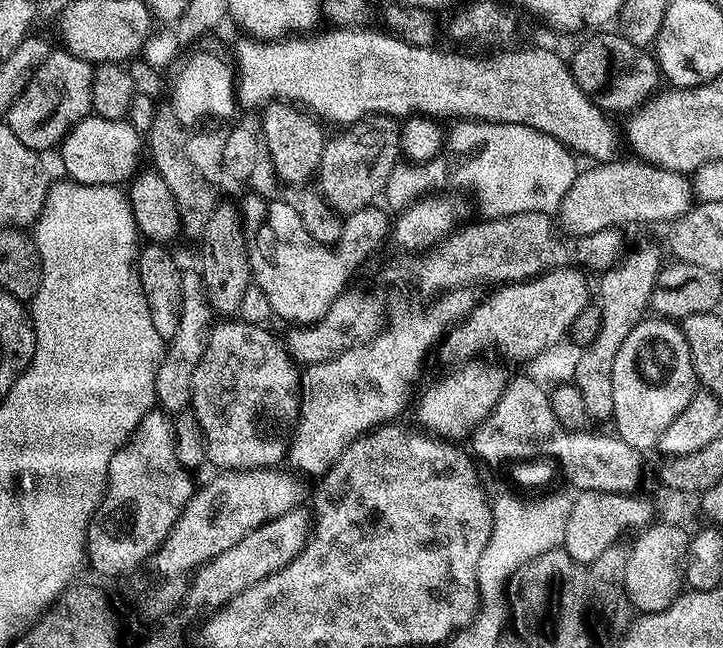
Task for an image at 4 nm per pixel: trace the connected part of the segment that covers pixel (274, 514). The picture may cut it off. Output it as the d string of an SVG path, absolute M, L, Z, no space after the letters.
M273 466L224 470L216 474L220 476L214 477L205 488L197 487L156 552L154 565L160 574L174 576L191 573L222 554L222 550L230 550L234 542L242 542L242 538L258 530L258 526L301 507L306 500L304 484L300 481L303 479L282 469Z

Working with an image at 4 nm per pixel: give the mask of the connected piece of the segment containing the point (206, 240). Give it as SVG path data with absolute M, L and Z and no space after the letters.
M225 202L218 203L200 235L200 242L202 242L200 273L207 290L208 300L217 313L237 313L242 296L248 287L251 287L247 241L246 230L244 232L242 228L242 218L237 208L232 204L225 204Z

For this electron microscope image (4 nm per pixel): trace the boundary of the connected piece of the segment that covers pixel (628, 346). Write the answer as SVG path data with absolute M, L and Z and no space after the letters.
M645 318L636 324L634 330L626 334L626 342L618 346L618 358L614 358L612 381L614 382L612 420L614 425L616 424L615 435L619 436L622 442L635 448L655 449L659 445L666 426L670 426L670 422L674 422L674 418L678 418L678 414L686 410L686 406L698 391L690 346L687 344L681 325L665 318Z

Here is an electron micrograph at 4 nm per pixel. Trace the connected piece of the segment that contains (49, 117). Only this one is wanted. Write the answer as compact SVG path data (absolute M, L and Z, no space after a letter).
M63 50L49 51L46 62L42 62L42 66L38 66L34 78L30 78L26 90L22 90L18 102L14 102L14 106L10 106L8 111L6 122L10 126L10 130L14 130L14 134L18 134L18 142L22 142L26 147L33 148L35 152L41 154L47 153L47 148L53 147L52 149L55 149L68 135L68 131L92 112L93 71L93 65L89 64L88 61L71 56L69 52Z

